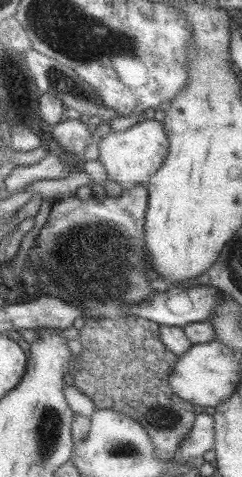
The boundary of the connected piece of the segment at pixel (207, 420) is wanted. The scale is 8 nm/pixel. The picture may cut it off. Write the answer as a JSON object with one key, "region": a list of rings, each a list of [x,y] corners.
{"region":[[[204,411],[195,416],[193,425],[182,440],[176,453],[180,460],[190,460],[196,456],[202,457],[206,450],[213,450],[213,415]]]}

